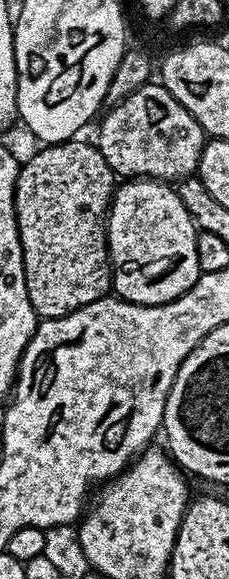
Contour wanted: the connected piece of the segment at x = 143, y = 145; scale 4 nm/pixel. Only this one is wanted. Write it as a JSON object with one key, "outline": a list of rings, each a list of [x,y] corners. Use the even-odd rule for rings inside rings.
{"outline":[[[151,82],[137,88],[109,111],[101,117],[96,147],[119,177],[177,182],[197,173],[204,143],[202,127],[161,83]]]}

